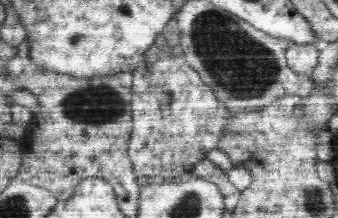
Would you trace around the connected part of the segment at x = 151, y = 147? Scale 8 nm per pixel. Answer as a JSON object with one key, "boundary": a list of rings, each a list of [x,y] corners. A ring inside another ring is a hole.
{"boundary":[[[184,55],[166,56],[166,60],[158,60],[154,64],[141,62],[132,73],[133,129],[127,151],[139,186],[151,180],[167,180],[174,176],[190,174],[194,165],[204,160],[210,150],[218,149],[220,142],[228,136],[231,122],[234,120],[234,110],[216,100],[217,96],[214,96],[214,92],[202,82],[200,73],[190,68]]]}

